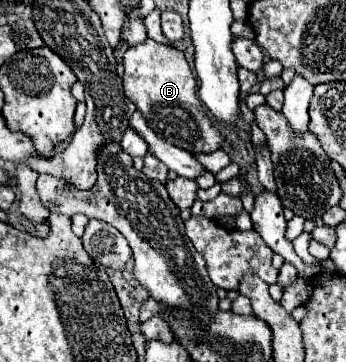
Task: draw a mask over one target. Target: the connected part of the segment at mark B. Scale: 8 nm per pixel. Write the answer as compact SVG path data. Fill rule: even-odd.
M151 38L131 46L123 54L125 76L123 90L127 98L137 106L137 110L147 120L149 128L163 140L185 148L189 152L213 152L221 148L221 134L207 118L207 112L197 98L195 78L181 50L159 44Z

